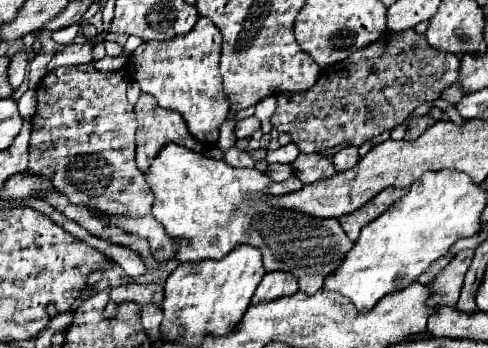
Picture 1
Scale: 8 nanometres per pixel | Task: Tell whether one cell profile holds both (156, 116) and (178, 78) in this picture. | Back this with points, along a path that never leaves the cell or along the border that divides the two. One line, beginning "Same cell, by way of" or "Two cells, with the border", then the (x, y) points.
Two cells, with the border (142, 92), (153, 95), (160, 107), (180, 113), (184, 118), (185, 124), (187, 124), (189, 134), (196, 141), (201, 141), (207, 148)

